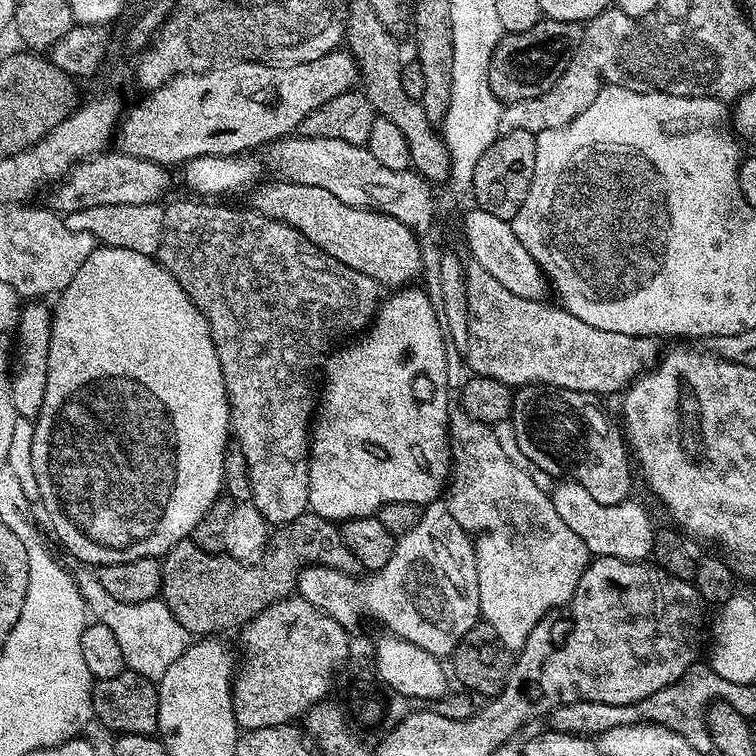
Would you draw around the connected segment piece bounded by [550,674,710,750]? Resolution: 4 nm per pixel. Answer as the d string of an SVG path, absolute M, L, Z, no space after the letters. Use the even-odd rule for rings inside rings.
M685 674L670 686L658 690L658 694L650 694L650 698L642 698L633 704L610 706L606 702L574 702L563 704L550 713L550 728L558 732L571 732L574 736L595 738L601 732L614 730L618 726L631 724L657 724L666 726L666 730L682 734L686 742L701 750L709 747L710 741L706 735L706 724L702 719L702 704L692 697L691 675Z

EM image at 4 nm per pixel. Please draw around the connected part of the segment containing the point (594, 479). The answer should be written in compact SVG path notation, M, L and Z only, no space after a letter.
M524 386L519 389L512 397L512 414L510 417L510 423L514 434L518 438L518 446L522 446L522 454L526 454L526 458L530 458L532 468L538 470L541 468L548 476L556 476L555 478L567 478L569 480L576 480L582 486L586 486L586 490L590 490L590 495L594 497L598 502L602 502L602 506L614 506L615 504L621 504L623 500L629 499L633 495L632 493L632 472L634 476L634 468L630 463L630 448L626 443L625 437L622 435L621 429L616 428L610 421L604 417L604 412L596 404L591 404L589 397L582 392L575 392L574 390L566 390L565 388L550 388L547 386Z

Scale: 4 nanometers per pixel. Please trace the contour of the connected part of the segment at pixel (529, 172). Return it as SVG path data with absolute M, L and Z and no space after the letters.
M510 130L500 135L478 158L478 166L474 166L474 178L470 195L473 196L475 207L486 210L486 214L494 214L494 218L502 218L511 222L518 214L522 202L526 202L526 194L530 194L530 182L534 178L534 158L536 157L536 137L526 130Z

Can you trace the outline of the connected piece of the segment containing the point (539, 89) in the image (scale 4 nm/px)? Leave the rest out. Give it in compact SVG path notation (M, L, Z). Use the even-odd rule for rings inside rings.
M542 18L537 24L530 26L530 30L510 32L501 36L490 58L490 90L500 100L501 105L546 94L546 90L550 90L550 86L554 86L554 82L562 78L566 66L570 66L570 58L574 58L581 35L580 24Z

